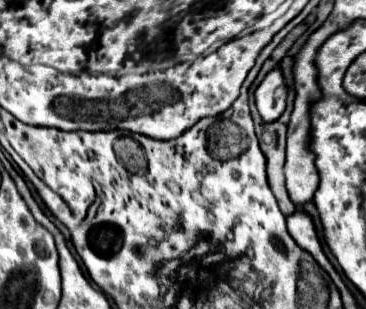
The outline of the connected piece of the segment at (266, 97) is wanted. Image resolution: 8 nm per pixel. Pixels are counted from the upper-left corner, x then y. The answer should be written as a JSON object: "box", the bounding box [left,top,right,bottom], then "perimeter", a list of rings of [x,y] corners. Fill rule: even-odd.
{"box":[254,66,286,122],"perimeter":[[[276,66],[264,76],[254,96],[256,96],[256,108],[266,122],[274,122],[280,118],[280,114],[286,108],[286,82],[280,66]]]}

